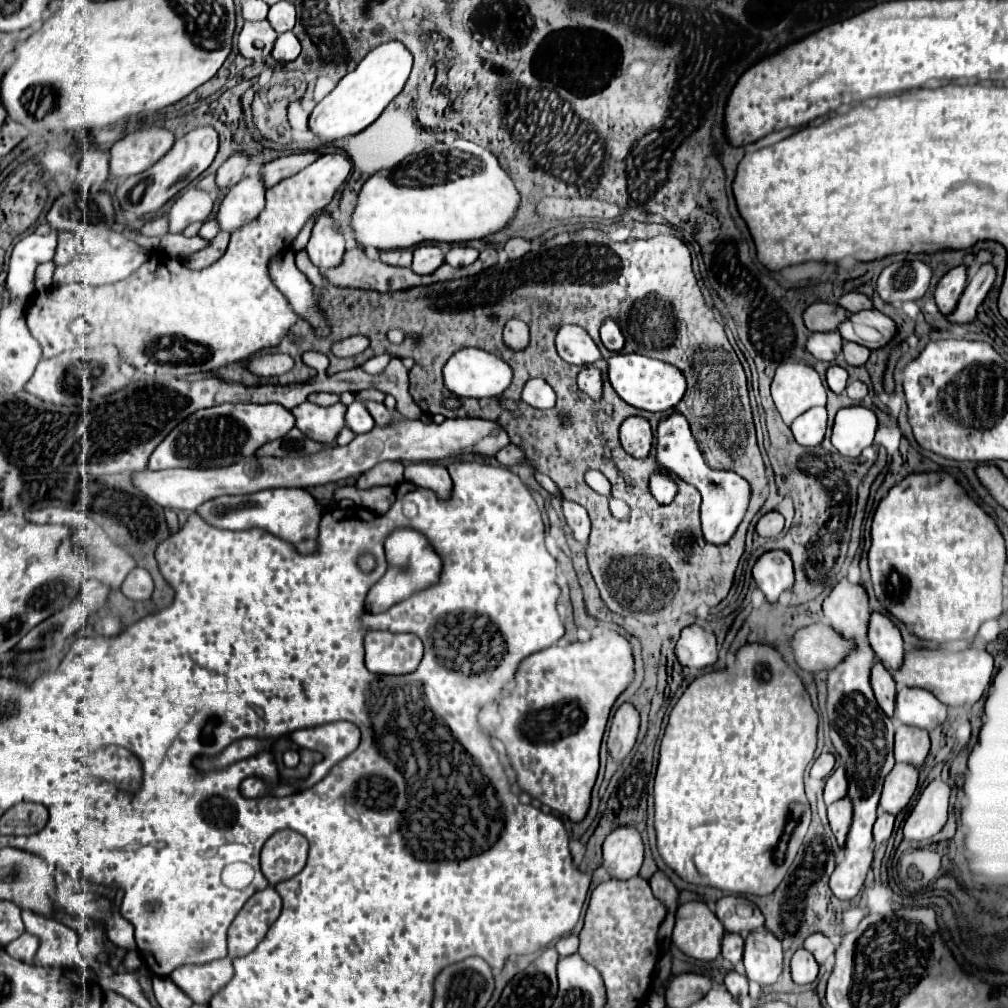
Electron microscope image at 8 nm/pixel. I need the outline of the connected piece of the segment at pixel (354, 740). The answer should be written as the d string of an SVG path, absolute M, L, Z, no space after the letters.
M335 721L321 727L295 731L291 735L295 743L301 743L301 747L305 749L323 753L323 761L311 769L311 775L301 783L301 787L307 789L317 781L321 781L335 763L339 763L341 759L345 759L349 753L357 749L359 737L361 737L359 727L349 721Z

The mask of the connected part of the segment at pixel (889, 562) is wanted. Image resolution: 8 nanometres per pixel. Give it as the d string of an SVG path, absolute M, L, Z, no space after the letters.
M941 471L911 473L891 487L875 511L871 539L869 569L875 595L893 617L905 625L913 625L917 637L935 641L937 645L967 645L977 635L981 623L1003 613L1005 539L995 519L965 493L955 475Z

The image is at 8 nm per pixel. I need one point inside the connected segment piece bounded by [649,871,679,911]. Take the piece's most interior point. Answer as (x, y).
(665, 890)

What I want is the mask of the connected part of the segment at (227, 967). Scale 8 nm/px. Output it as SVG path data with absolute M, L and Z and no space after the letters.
M225 957L207 965L179 967L169 977L193 1003L209 1005L211 997L233 977L233 965Z

